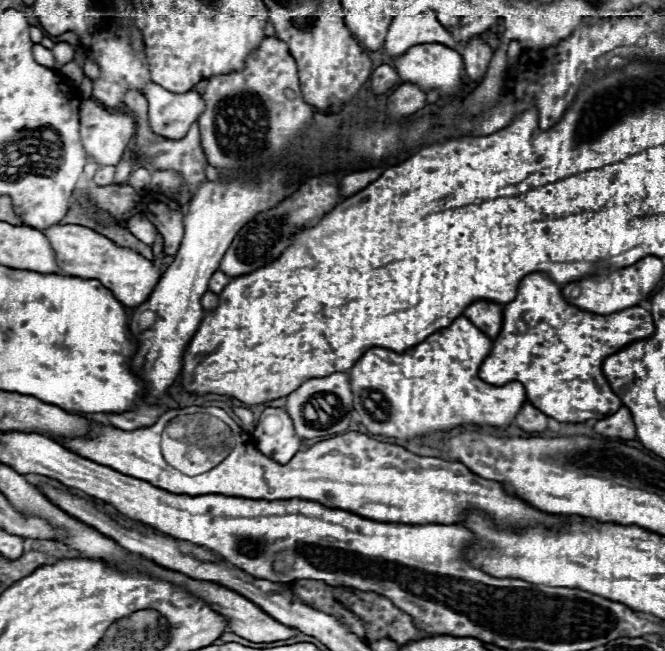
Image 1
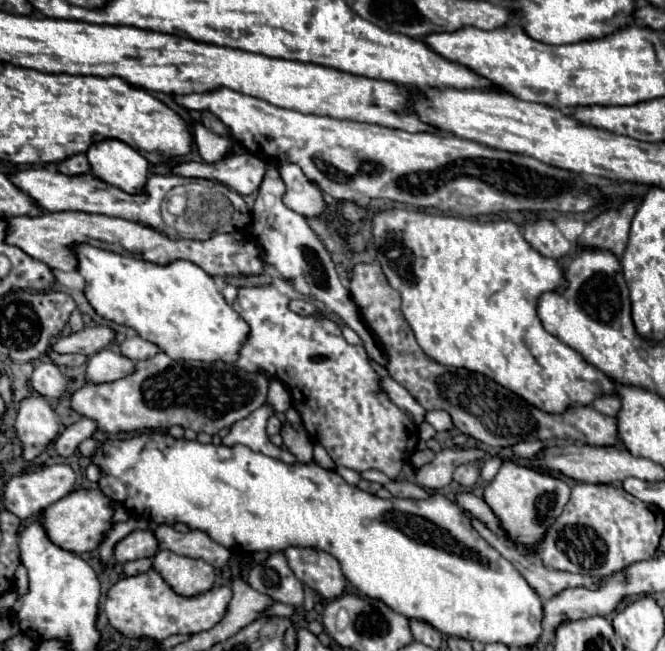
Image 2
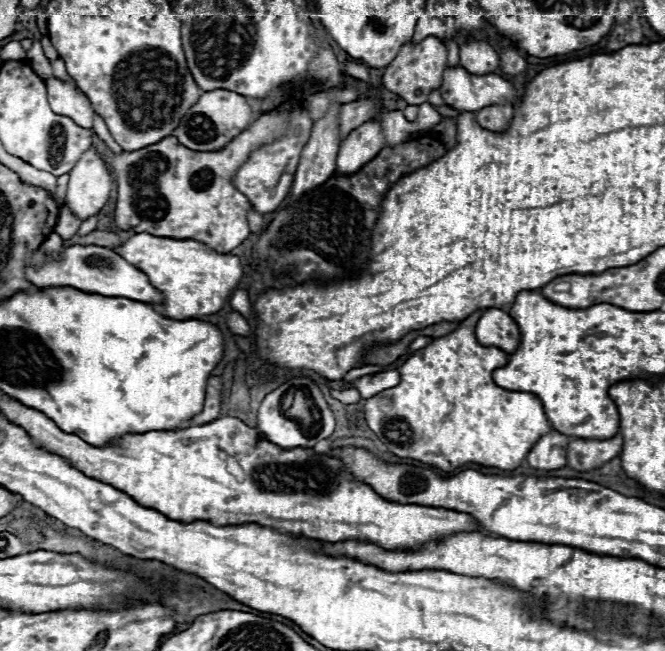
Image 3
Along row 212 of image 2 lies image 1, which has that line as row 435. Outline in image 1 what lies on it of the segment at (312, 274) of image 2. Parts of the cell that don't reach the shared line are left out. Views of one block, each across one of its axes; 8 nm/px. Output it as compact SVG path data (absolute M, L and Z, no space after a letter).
M266 408L260 414L252 438L262 454L278 460L280 464L286 464L300 450L302 442L284 408Z

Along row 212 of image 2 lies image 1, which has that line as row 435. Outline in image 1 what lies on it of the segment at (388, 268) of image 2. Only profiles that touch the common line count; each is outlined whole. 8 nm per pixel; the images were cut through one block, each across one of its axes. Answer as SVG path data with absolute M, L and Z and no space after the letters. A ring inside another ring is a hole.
M456 318L448 328L438 330L428 340L418 346L408 348L398 354L386 348L368 350L352 368L350 368L350 386L354 394L354 408L360 414L360 424L366 426L370 434L388 436L398 440L422 438L434 432L450 432L454 428L464 428L468 424L474 426L494 426L506 430L518 410L526 402L526 390L520 382L508 382L504 386L494 386L478 378L478 366L490 354L492 340L482 334L468 318ZM372 392L380 392L382 396L372 396ZM376 414L386 414L386 420L378 420Z

